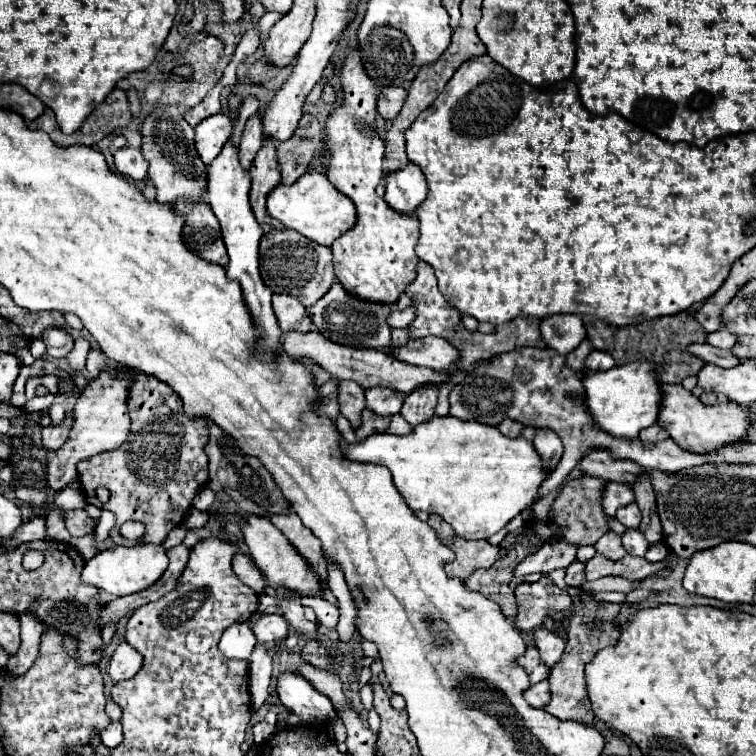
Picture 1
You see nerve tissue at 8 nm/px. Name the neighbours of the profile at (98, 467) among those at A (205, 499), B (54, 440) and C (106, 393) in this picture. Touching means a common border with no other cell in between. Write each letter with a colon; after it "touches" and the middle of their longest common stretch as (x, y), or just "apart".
A: touches (195, 495)
B: apart
C: touches (127, 435)

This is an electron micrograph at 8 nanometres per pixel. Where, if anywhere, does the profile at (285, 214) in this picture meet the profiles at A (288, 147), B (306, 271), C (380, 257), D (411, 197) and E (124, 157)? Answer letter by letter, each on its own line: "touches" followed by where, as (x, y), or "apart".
A: touches (295, 181)
B: touches (307, 237)
C: touches (351, 202)
D: apart
E: apart

